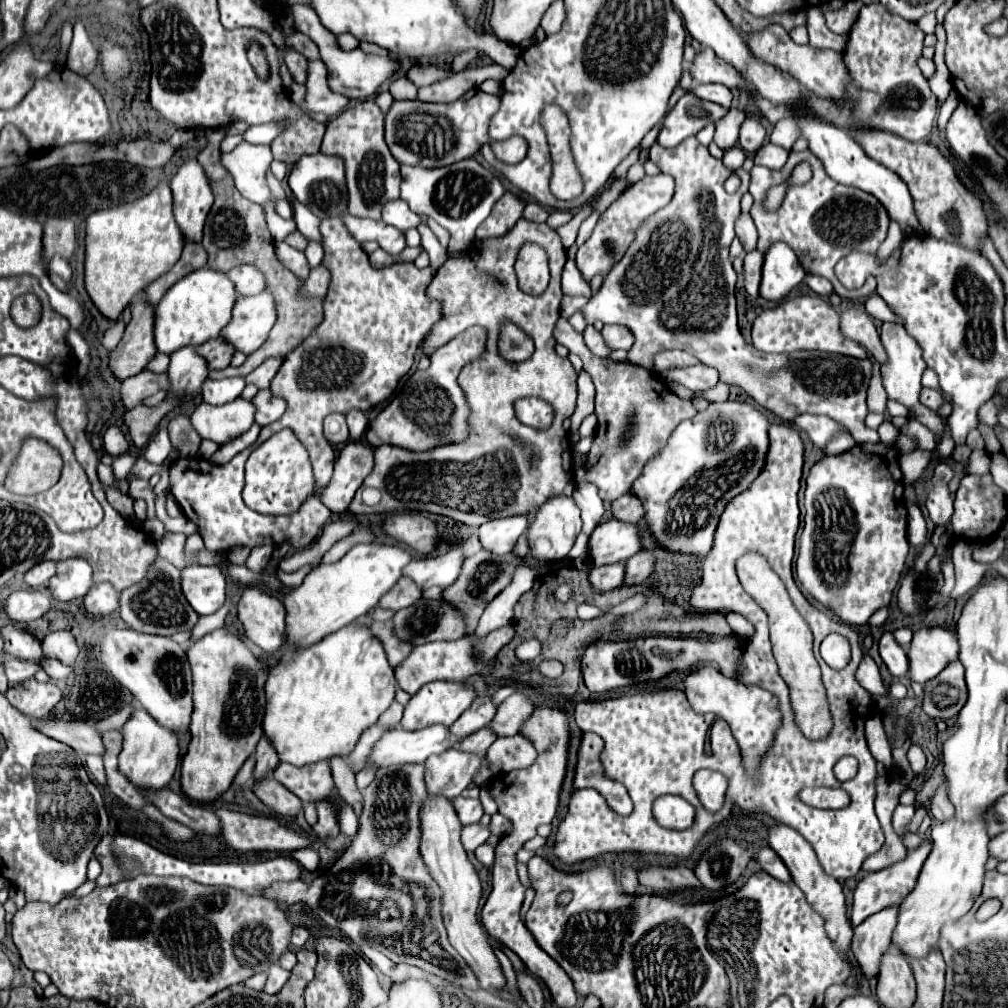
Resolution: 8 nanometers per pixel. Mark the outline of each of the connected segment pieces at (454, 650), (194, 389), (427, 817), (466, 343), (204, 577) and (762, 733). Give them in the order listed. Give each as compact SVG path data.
M457 639L457 641L439 641L439 643L425 643L415 647L415 653L403 661L403 665L395 667L395 679L397 685L407 691L409 695L415 695L425 683L431 681L465 681L471 675L483 671L483 663L473 661L471 657L471 641Z
M183 347L175 353L169 355L171 363L169 363L169 369L167 369L167 379L171 381L171 393L175 393L177 397L185 397L185 395L197 395L201 391L201 385L203 381L207 379L207 361L203 361L197 353L195 353L195 347Z
M429 797L427 805L421 811L421 855L425 865L429 867L431 877L439 883L443 891L443 921L449 933L451 945L461 953L467 965L475 971L481 989L489 991L503 991L505 989L505 975L501 969L499 959L489 945L489 935L477 921L477 907L481 897L481 883L469 861L463 845L461 845L461 823L449 799L445 797Z
M479 327L467 329L465 333L459 333L445 345L437 347L431 353L431 365L425 371L415 371L407 383L393 395L389 405L369 423L365 431L365 439L379 447L381 443L399 445L413 451L431 449L443 443L463 441L467 437L467 417L469 407L467 399L461 393L461 385L457 383L457 377L461 369L477 359L485 349L485 337L487 333Z
M193 565L183 569L181 589L199 615L211 615L225 603L225 577L219 567Z
M699 667L699 669L691 671L685 677L683 685L685 685L689 703L697 713L713 713L731 725L733 735L743 753L745 769L749 773L755 773L759 757L769 749L769 745L775 737L775 731L779 729L779 723L781 723L777 697L773 697L769 691L765 691L761 687L733 681L733 679L721 675L719 669L715 669L715 667Z

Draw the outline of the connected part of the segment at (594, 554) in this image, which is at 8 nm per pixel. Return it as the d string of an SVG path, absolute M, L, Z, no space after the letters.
M609 519L599 523L589 537L589 561L593 567L619 563L641 551L635 525Z

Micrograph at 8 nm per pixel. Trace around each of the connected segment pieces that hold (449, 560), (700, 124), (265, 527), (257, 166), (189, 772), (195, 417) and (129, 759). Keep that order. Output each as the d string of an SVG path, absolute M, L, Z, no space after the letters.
M453 547L451 551L437 557L413 559L407 567L403 567L403 575L411 577L411 581L421 585L421 589L429 589L435 585L449 587L459 577L461 565L463 565L461 547Z
M687 93L667 113L657 143L667 149L677 147L689 135L697 135L705 125L717 123L725 115L727 115L725 107L715 105L711 101L703 101L693 93Z
M251 445L251 449L245 449L243 453L235 455L225 465L213 465L205 459L177 459L169 471L171 493L175 495L187 519L191 519L197 525L205 547L211 551L229 551L233 545L243 545L251 549L267 543L273 547L277 547L279 543L289 543L295 549L311 545L311 541L319 537L323 525L331 519L331 511L323 507L319 497L307 499L307 503L303 503L303 507L297 513L279 517L261 515L243 503L243 469L253 449L255 447Z
M245 141L239 143L231 153L221 155L221 163L231 173L239 193L259 205L271 199L265 181L265 173L271 161L273 155L269 145L249 145Z
M221 627L213 633L207 633L199 639L193 647L187 649L187 659L193 671L193 691L195 691L195 709L191 717L191 743L189 751L181 761L181 793L197 803L213 803L221 797L231 781L235 779L241 765L253 755L255 745L263 737L263 713L265 713L265 681L267 671L255 659L255 655L243 645L243 641L231 633L229 629Z
M239 397L237 401L219 407L201 403L191 415L191 425L201 439L211 439L223 445L245 433L253 425L253 417L255 407L251 401Z
M139 707L133 717L123 725L123 751L119 753L119 773L127 777L127 781L137 789L159 789L165 787L179 761L179 745L177 745L177 733L171 729L161 727L143 707Z

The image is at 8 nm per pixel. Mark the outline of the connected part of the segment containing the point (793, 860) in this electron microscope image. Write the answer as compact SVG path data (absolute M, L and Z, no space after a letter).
M777 825L769 831L769 847L783 859L785 867L791 873L793 883L805 893L809 905L823 915L825 919L825 931L827 937L833 941L833 947L841 951L841 955L849 961L849 951L851 951L851 937L853 937L853 927L851 921L847 917L847 907L845 907L845 895L843 889L839 885L839 881L835 877L827 877L827 873L823 873L823 867L819 865L815 851L811 845L807 845L807 841L791 827L787 825Z

